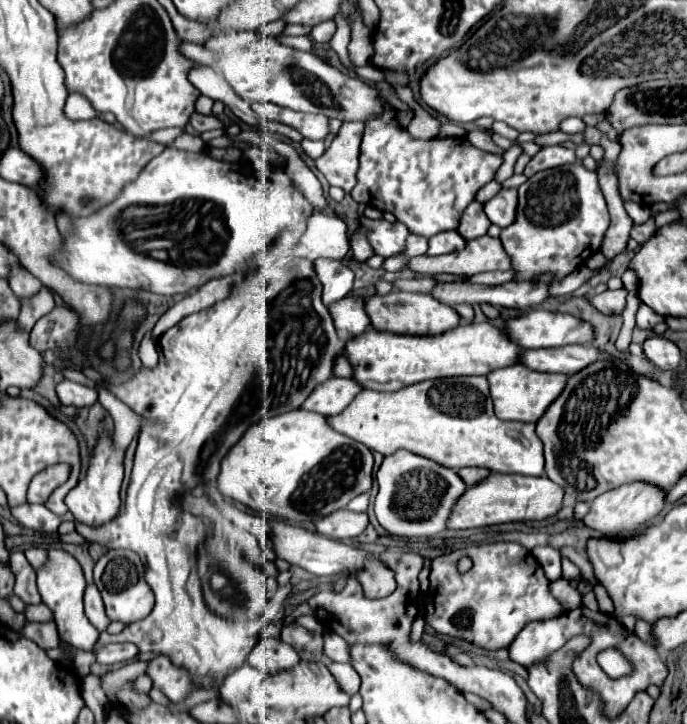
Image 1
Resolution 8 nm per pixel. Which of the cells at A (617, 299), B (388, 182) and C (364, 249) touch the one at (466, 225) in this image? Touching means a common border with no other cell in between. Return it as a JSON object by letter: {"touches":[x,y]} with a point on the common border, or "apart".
{"A":"apart","B":{"touches":[463,212]},"C":"apart"}

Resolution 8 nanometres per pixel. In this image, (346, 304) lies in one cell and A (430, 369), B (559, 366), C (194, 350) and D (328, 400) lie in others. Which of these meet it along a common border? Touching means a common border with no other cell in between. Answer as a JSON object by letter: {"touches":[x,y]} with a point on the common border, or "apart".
{"A":{"touches":[363,332]},"B":"apart","C":{"touches":[331,317]},"D":"apart"}

